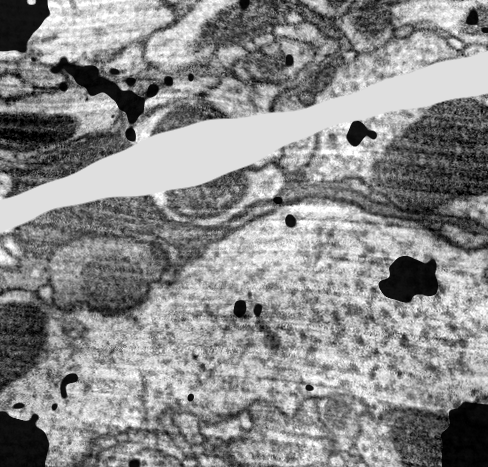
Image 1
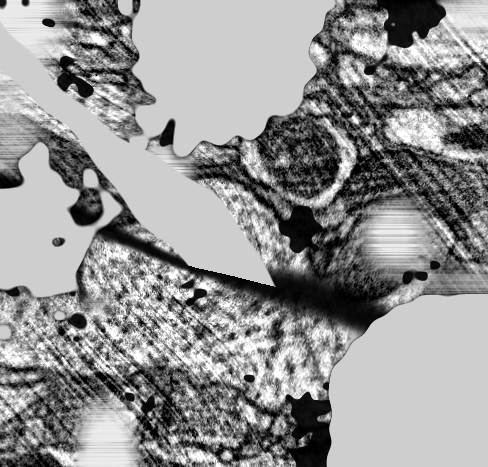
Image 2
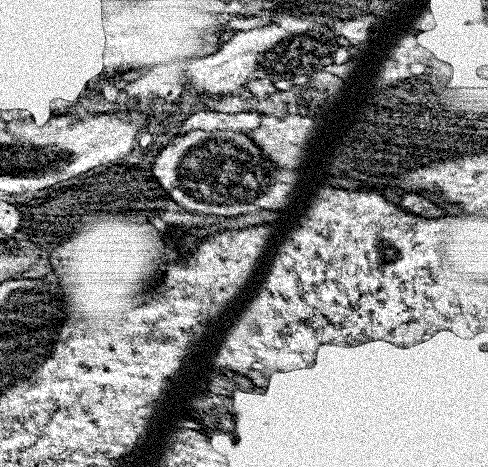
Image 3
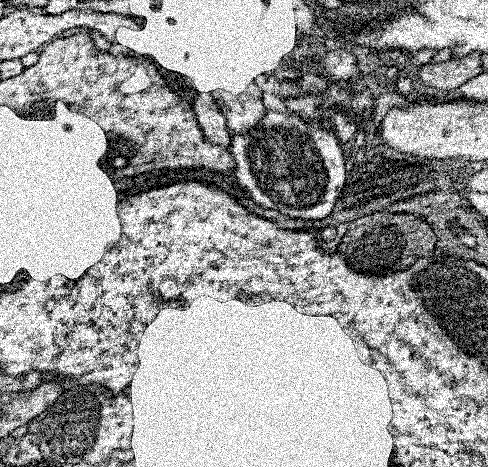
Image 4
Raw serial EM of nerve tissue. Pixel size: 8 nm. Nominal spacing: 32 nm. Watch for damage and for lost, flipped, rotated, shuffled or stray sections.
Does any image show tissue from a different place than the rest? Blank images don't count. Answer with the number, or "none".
none

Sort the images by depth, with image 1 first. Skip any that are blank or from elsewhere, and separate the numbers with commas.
1, 3, 2, 4

